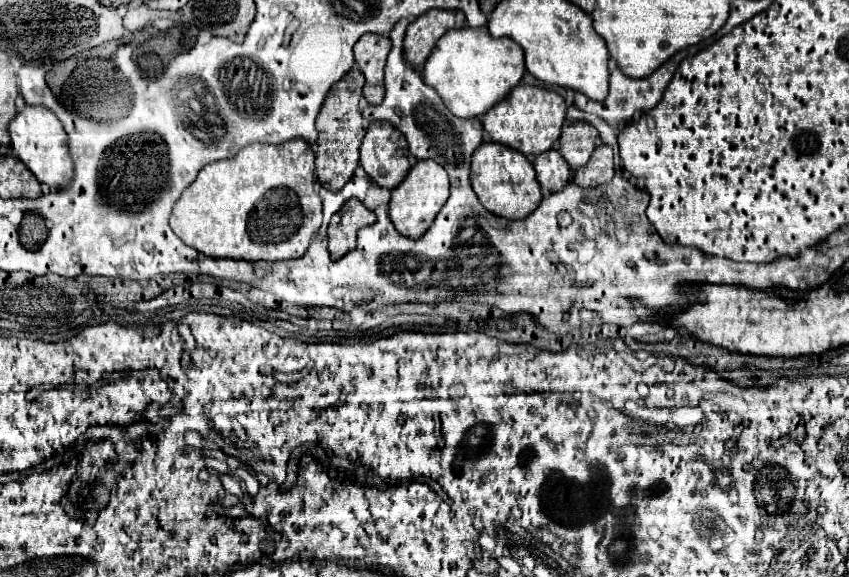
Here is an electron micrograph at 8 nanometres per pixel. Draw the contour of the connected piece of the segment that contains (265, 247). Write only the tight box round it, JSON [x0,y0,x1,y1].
[170,139,322,261]

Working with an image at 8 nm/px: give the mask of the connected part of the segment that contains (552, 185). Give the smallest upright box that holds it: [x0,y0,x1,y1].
[534,149,570,191]

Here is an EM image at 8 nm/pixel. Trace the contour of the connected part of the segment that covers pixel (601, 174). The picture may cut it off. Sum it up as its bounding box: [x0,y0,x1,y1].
[574,145,614,187]

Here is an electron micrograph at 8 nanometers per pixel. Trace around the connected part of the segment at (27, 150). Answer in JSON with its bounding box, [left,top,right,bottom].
[8,105,72,189]

